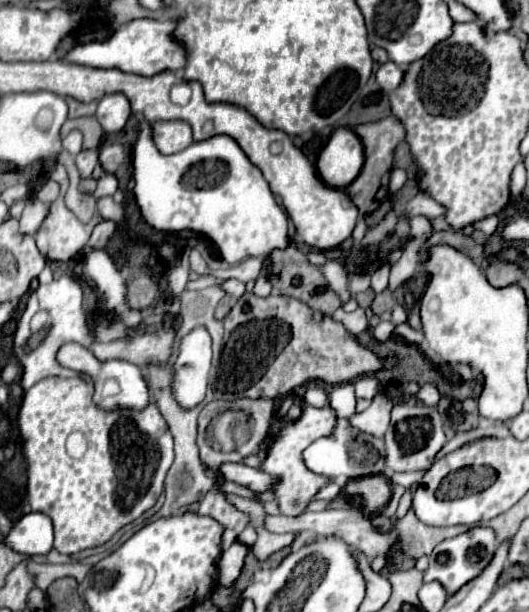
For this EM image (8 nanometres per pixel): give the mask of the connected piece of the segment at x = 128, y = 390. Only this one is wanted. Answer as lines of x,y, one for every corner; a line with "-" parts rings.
68,343
58,351
58,361
64,367
76,369
86,373
92,383
94,383
94,403
104,409
104,411
112,411
112,409
146,409
150,403
150,385
146,381
146,375
142,373
142,369
130,361
124,359
110,359
110,361
98,361
94,357
92,351
84,349
78,343

